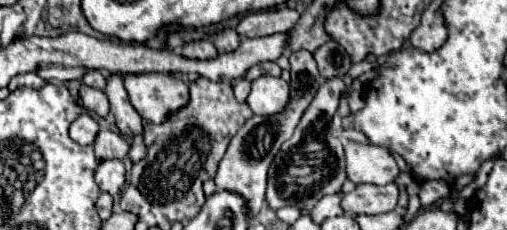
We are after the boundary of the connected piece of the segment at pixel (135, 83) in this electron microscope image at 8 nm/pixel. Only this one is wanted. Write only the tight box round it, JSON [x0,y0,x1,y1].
[125,73,187,123]

